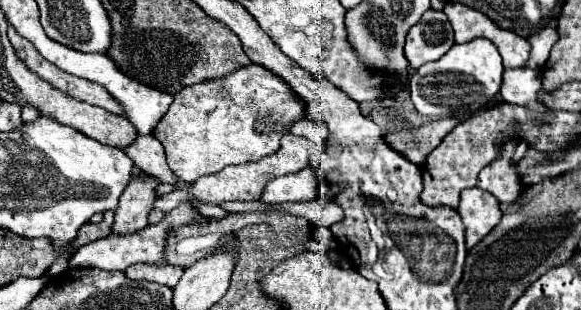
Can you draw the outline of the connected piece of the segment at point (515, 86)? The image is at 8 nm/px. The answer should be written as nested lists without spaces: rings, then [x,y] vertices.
[[[529,67],[505,69],[499,95],[509,103],[517,103],[537,111],[547,111],[547,107],[537,101],[537,89],[541,87],[541,77],[543,77],[541,71]]]

